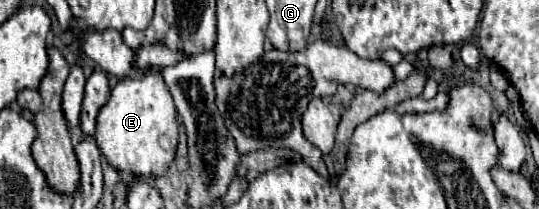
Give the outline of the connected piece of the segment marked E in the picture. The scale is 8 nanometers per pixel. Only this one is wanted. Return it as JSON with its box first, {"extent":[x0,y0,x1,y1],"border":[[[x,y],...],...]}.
{"extent":[96,67,178,179],"border":[[[154,67],[144,69],[142,79],[122,79],[98,113],[96,143],[108,163],[124,173],[148,179],[168,169],[178,147],[178,119],[168,85]]]}

